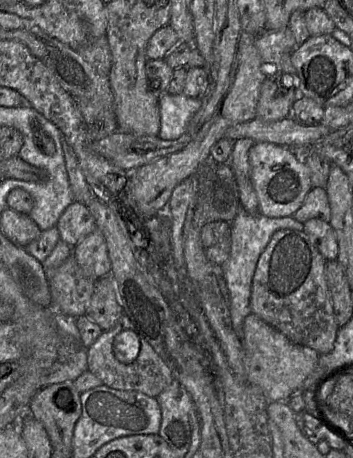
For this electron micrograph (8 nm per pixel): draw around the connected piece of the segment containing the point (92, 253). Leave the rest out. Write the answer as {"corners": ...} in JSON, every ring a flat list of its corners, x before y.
{"corners":[[99,229,94,230,73,247,72,255,87,277,99,279,111,274,107,244]]}

